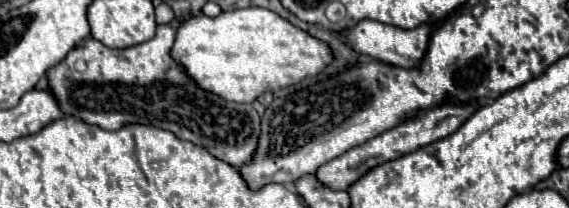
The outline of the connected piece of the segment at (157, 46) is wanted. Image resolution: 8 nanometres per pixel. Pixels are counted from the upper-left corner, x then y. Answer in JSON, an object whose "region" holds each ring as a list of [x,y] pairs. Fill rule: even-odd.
{"region":[[[172,19],[168,25],[160,25],[152,41],[146,41],[146,43],[140,43],[138,47],[128,47],[128,49],[110,49],[98,43],[96,39],[88,37],[80,47],[72,49],[62,63],[58,63],[48,71],[48,87],[50,91],[54,91],[66,115],[78,115],[82,121],[100,125],[102,129],[108,129],[108,131],[120,129],[122,125],[128,125],[128,123],[154,125],[154,127],[172,131],[180,139],[192,141],[208,149],[214,157],[224,159],[234,167],[242,167],[250,163],[256,155],[256,147],[260,139],[260,115],[250,103],[232,103],[210,91],[200,89],[196,81],[172,57],[170,51],[182,21],[184,19]]]}

